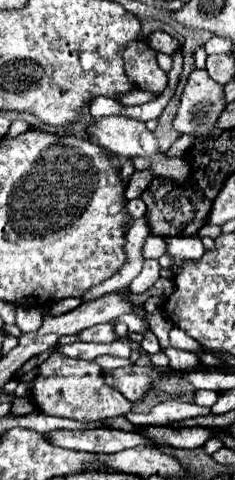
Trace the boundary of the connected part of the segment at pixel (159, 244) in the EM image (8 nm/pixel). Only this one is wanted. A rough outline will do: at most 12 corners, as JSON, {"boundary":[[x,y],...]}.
{"boundary":[[146,238],[144,258],[160,258],[166,252],[166,240]]}

